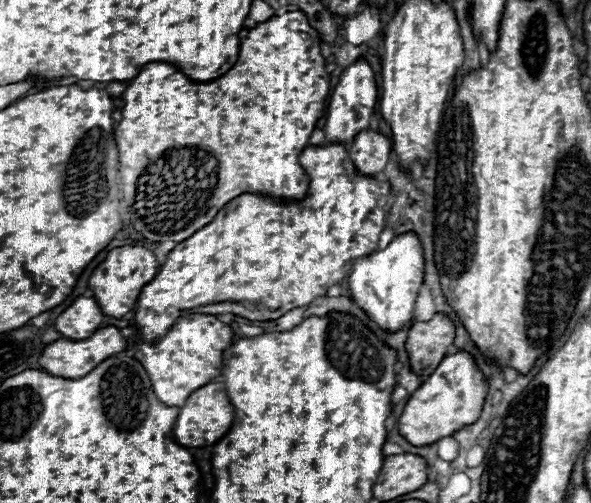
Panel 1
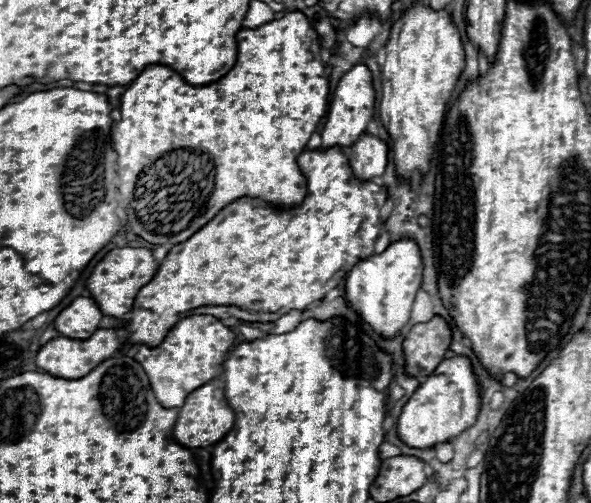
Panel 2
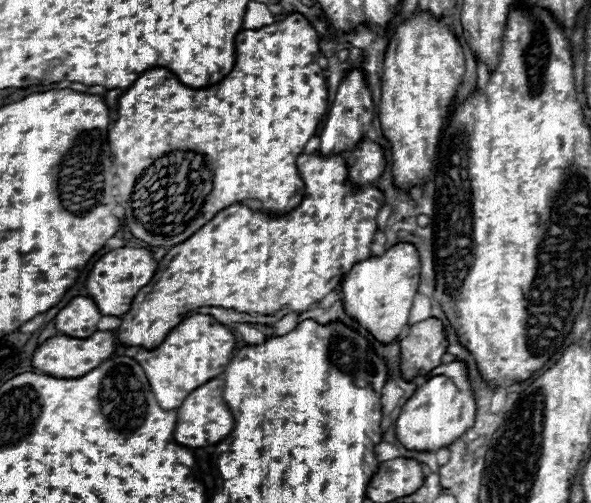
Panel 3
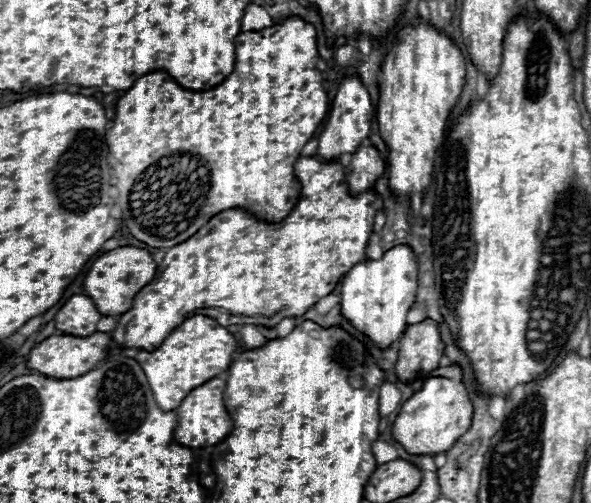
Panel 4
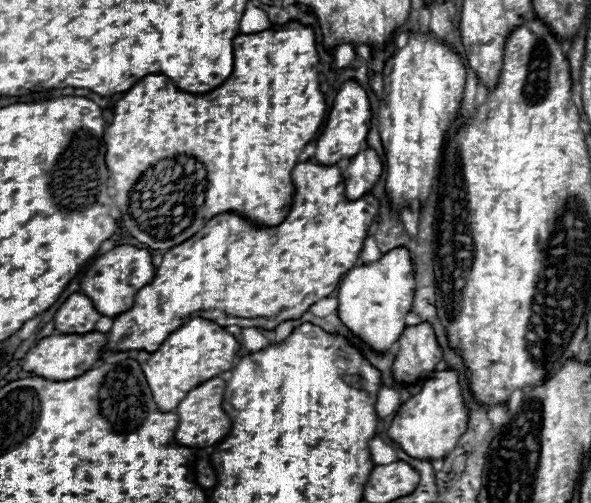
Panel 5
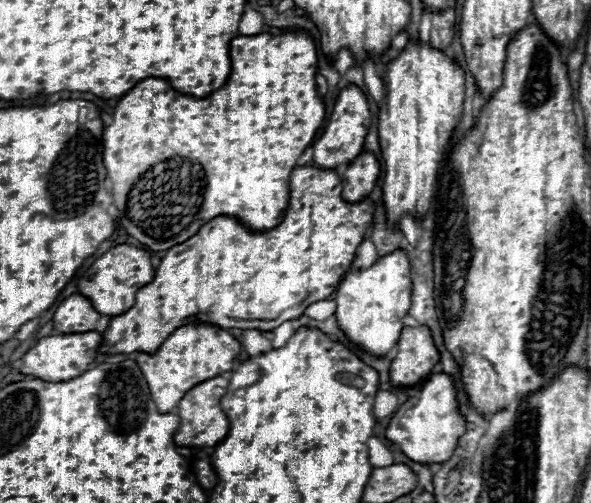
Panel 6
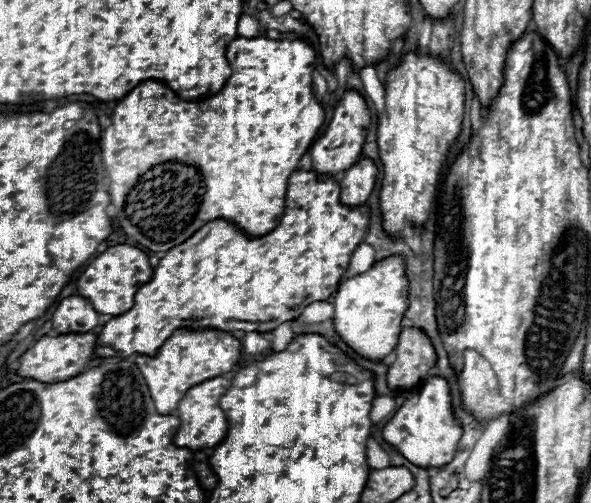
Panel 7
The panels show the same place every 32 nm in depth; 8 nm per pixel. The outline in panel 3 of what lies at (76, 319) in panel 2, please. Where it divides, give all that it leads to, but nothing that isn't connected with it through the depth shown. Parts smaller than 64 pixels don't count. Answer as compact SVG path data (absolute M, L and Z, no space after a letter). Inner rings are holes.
M76 296L66 308L58 312L58 316L54 318L54 324L60 334L72 336L72 338L88 338L98 330L100 318L102 314L92 298Z

